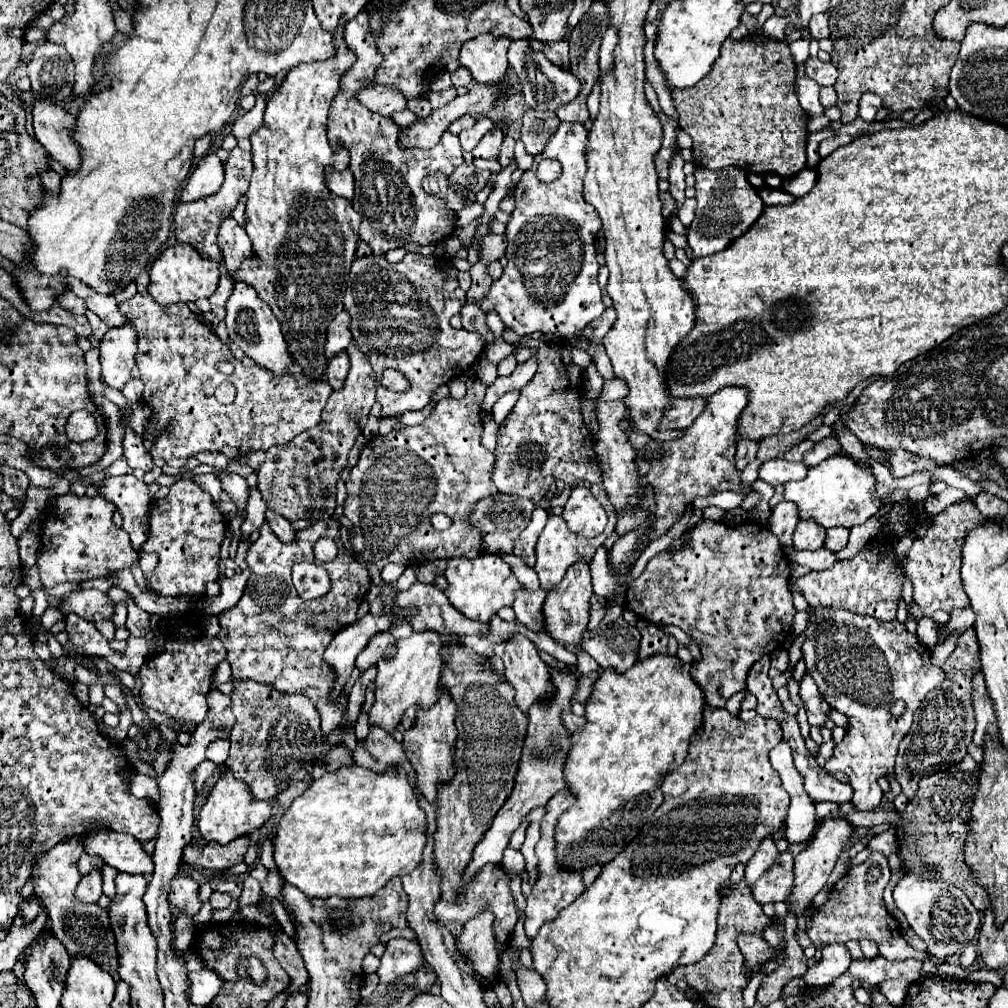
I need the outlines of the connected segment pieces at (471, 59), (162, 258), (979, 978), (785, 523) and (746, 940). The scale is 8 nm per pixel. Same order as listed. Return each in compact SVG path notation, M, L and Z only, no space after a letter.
M484 33L482 37L474 37L462 45L460 63L470 69L478 83L498 83L504 79L508 69L506 53L510 45L512 39L508 37L494 37L492 33Z
M172 245L160 251L158 259L154 261L150 269L150 285L148 291L150 295L160 303L160 305L170 305L170 303L190 303L200 297L210 297L216 287L218 287L218 263L212 259L204 259L192 245Z
M980 969L980 971L972 971L972 975L968 975L968 981L973 983L994 983L996 987L999 987L1003 983L1003 976L996 971Z
M780 501L768 519L768 529L780 539L780 545L788 551L792 547L792 533L800 521L800 511L792 501Z
M740 934L737 937L737 943L740 945L740 951L744 953L744 957L748 957L748 969L752 969L752 975L758 973L768 959L772 959L774 955L784 951L784 943L778 949L774 949L763 938L754 934Z

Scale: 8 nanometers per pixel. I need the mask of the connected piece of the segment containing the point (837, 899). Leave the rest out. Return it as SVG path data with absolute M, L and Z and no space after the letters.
M874 851L870 859L866 859L860 865L852 865L846 875L832 887L830 897L824 905L812 909L812 921L808 921L808 937L816 945L816 949L822 949L824 943L846 943L850 939L870 939L880 947L880 955L886 959L902 961L902 959L920 959L924 961L928 955L926 951L916 951L910 947L898 929L898 923L892 919L892 915L886 911L882 893L884 887L890 881L890 869L888 859L880 851Z

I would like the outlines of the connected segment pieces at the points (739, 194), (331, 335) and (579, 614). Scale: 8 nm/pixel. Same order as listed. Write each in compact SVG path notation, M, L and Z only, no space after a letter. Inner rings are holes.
M728 167L720 171L698 169L696 177L696 217L686 231L688 247L694 257L706 257L718 251L724 251L734 239L742 237L764 213L764 201L748 181L748 173L738 167Z
M348 311L338 313L334 321L328 325L328 337L326 337L326 357L336 355L338 351L346 349L352 341L350 335L350 315Z
M578 561L576 565L568 567L568 573L564 575L564 581L556 585L546 597L544 603L544 617L548 621L548 633L558 643L572 643L576 645L582 639L582 633L586 631L586 625L590 621L590 597L594 595L592 589L592 575L590 575L590 561Z

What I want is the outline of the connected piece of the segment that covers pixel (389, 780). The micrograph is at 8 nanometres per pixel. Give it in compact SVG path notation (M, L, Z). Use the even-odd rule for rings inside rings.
M348 765L324 773L292 801L290 809L282 815L276 827L274 861L278 873L284 881L298 887L308 897L374 895L390 881L390 877L404 877L422 861L422 851L428 841L428 821L426 813L418 805L418 799L420 791L410 787L410 779L400 767L390 767L384 773L376 773L358 765Z

